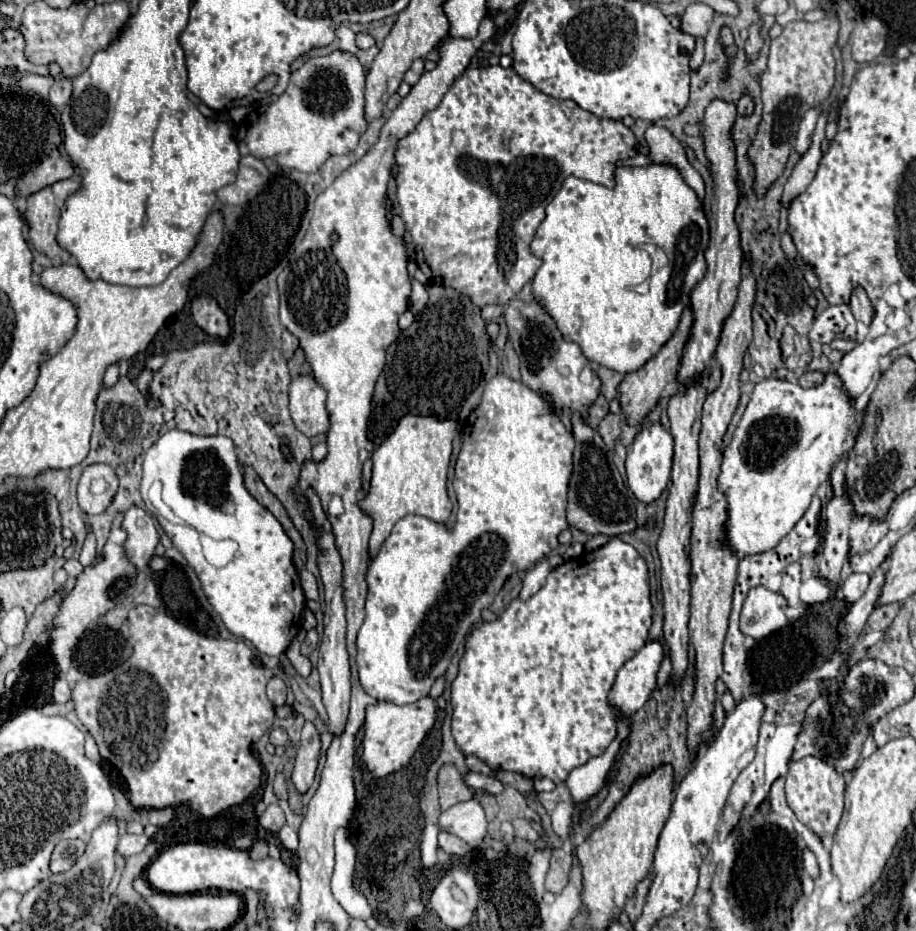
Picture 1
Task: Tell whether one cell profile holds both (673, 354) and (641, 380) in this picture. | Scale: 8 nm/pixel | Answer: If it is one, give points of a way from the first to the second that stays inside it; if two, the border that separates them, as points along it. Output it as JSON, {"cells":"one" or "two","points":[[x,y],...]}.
{"cells":"one","points":[[670,353]]}

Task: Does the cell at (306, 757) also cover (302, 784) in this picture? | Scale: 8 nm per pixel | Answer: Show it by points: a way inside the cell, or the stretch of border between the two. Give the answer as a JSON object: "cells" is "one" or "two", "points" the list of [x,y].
{"cells":"one","points":[[300,780]]}

